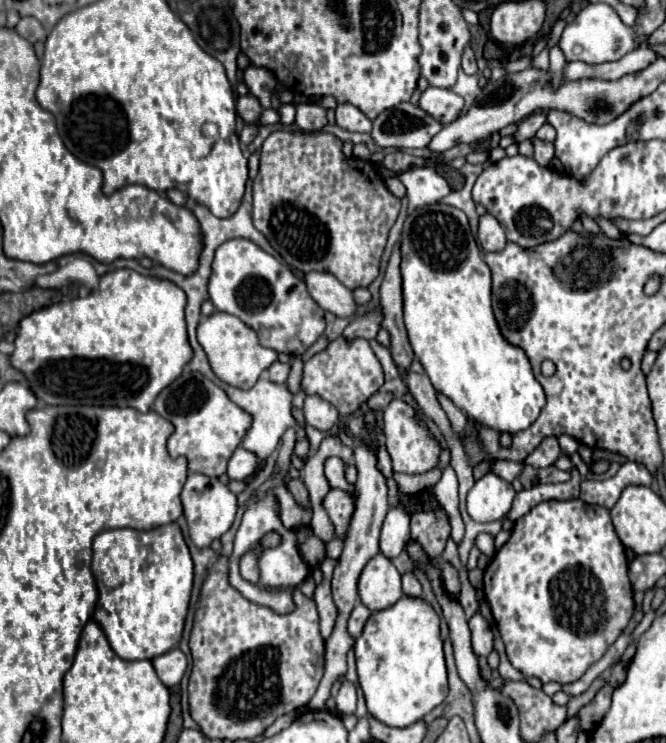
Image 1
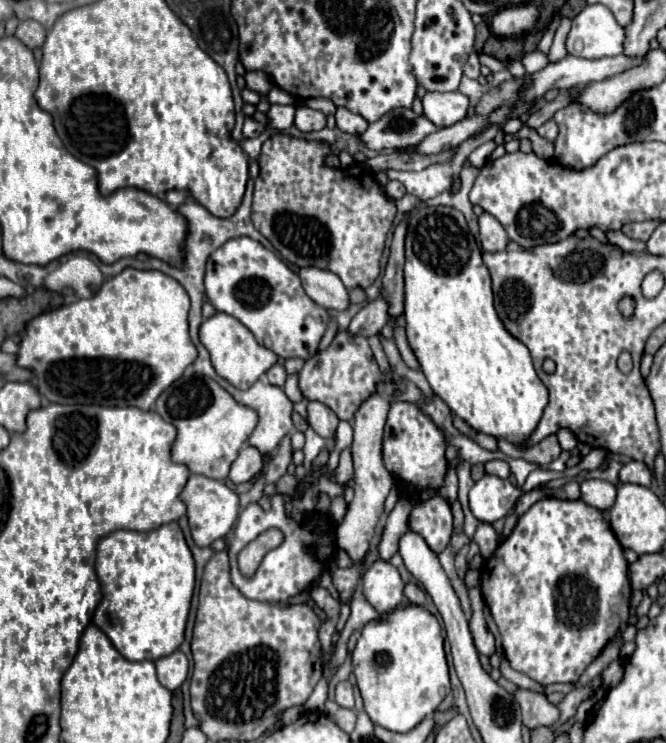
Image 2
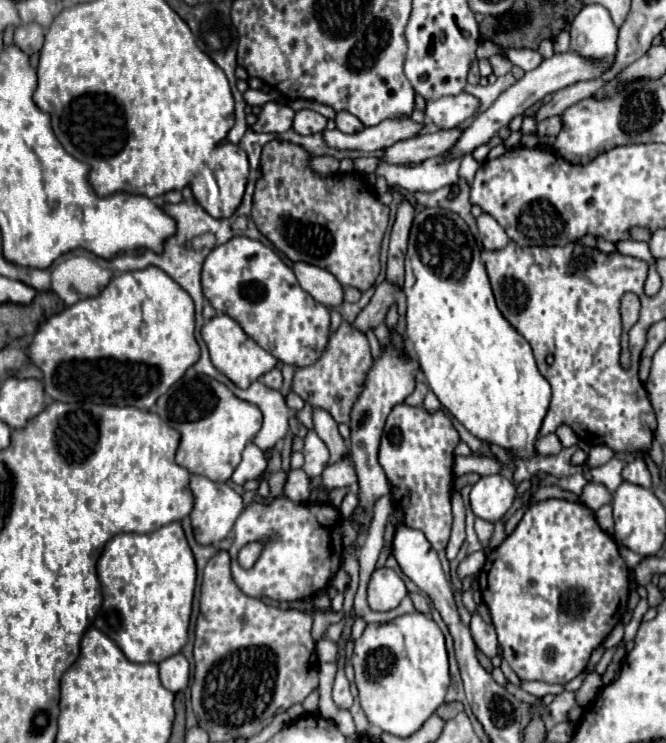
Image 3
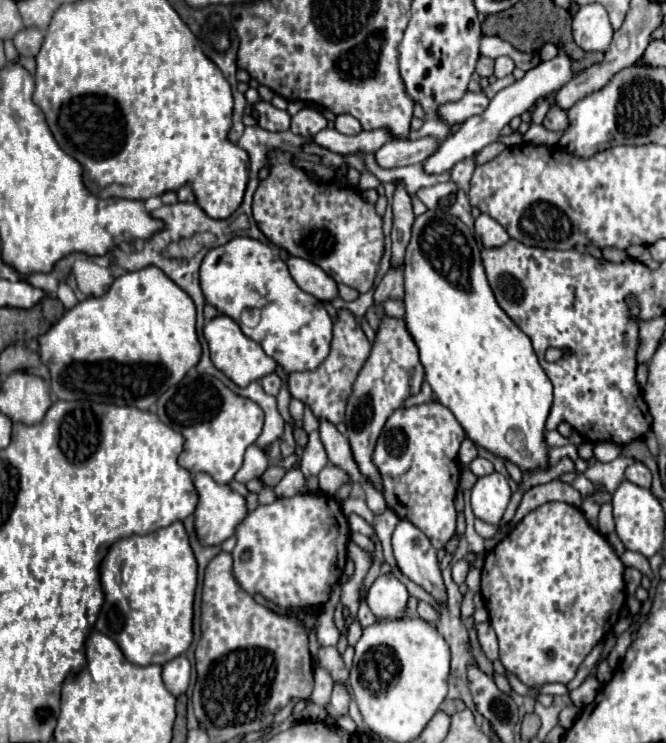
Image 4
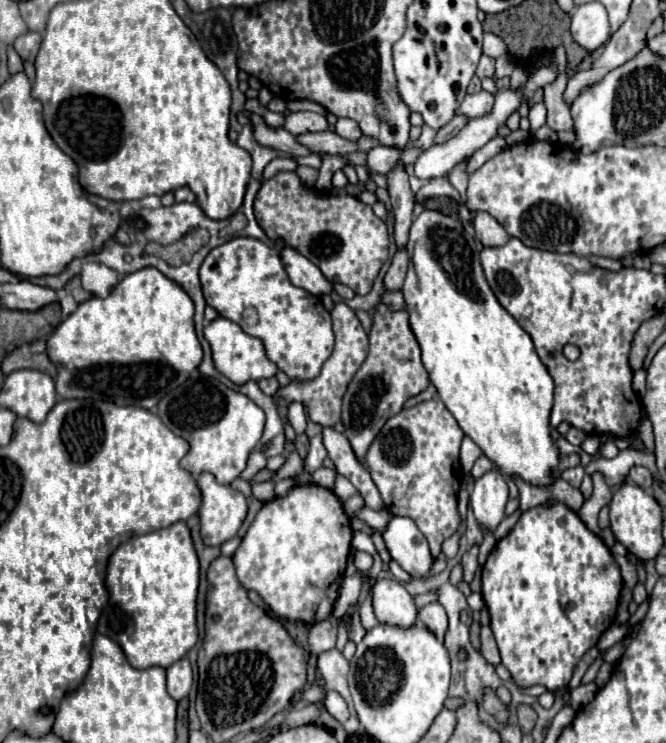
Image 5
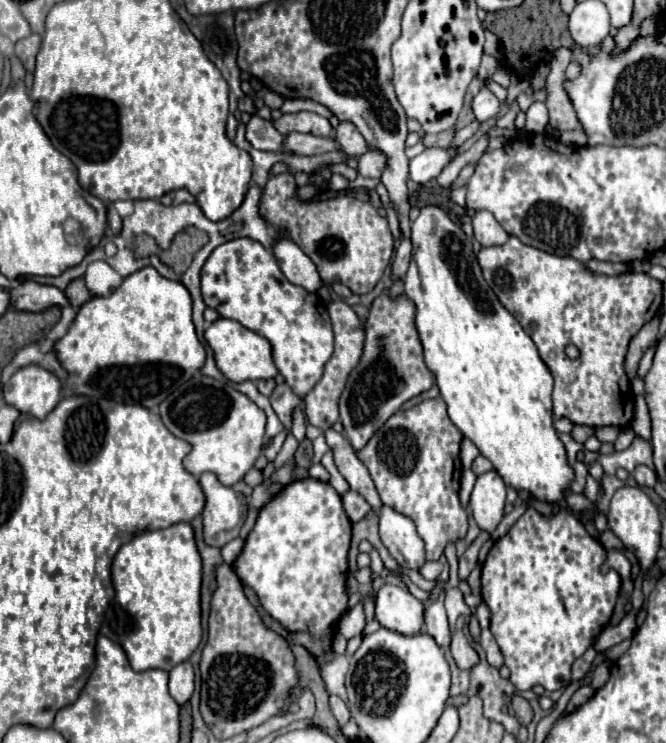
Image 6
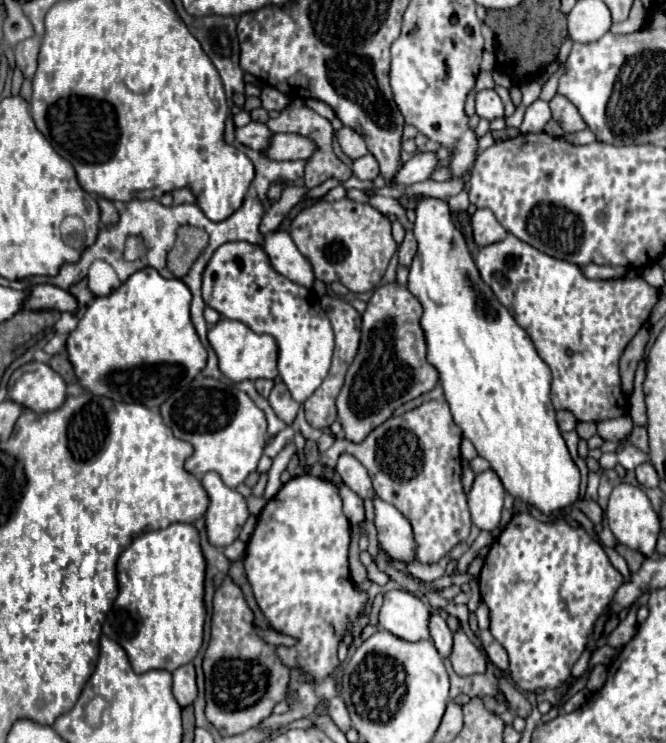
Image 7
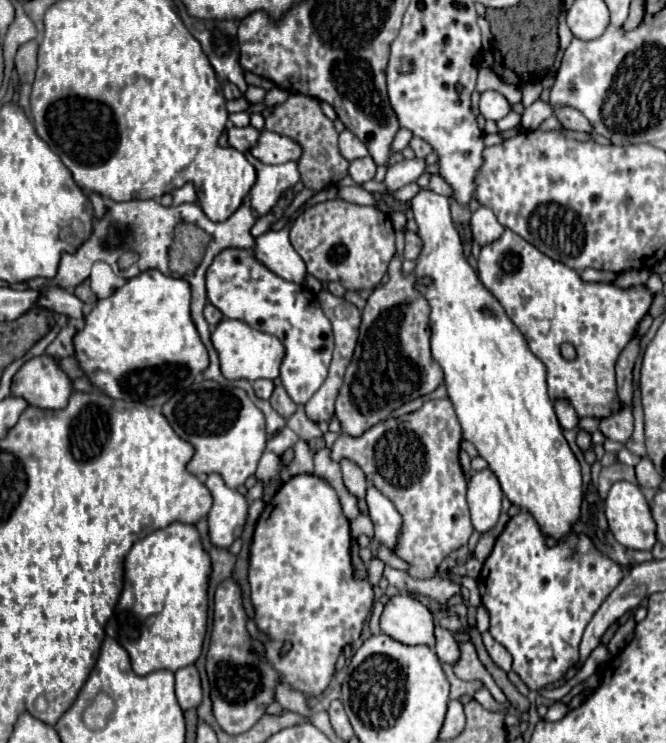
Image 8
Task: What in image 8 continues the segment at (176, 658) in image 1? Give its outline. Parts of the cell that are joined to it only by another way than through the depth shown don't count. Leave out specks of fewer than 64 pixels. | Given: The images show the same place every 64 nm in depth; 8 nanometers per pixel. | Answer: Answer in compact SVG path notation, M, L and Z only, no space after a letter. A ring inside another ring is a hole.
M194 664L180 668L176 674L176 698L182 710L196 708L202 702L202 688L200 688L200 676Z

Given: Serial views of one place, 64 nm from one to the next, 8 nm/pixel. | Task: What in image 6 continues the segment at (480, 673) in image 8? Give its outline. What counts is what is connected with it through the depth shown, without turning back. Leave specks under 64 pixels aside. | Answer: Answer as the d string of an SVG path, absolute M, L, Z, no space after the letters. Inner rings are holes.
M462 624L456 626L456 634L452 638L452 656L454 656L456 664L458 664L458 668L468 670L468 668L472 668L478 662L478 654L468 644L468 640L464 638L464 634L462 634L460 628L462 628Z

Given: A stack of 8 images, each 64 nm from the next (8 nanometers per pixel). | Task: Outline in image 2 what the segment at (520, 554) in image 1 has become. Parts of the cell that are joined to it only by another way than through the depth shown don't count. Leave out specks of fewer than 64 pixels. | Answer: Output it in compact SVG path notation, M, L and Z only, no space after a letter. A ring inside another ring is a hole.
M546 498L536 502L526 514L522 514L518 518L518 524L514 526L512 534L498 546L498 550L494 552L494 556L484 564L482 568L482 596L486 606L490 608L490 612L494 612L494 622L500 630L502 636L502 648L504 654L510 662L510 666L526 676L530 676L532 680L540 682L540 684L554 684L554 682L576 682L582 672L586 670L586 666L596 660L602 652L602 648L616 636L618 628L622 622L628 620L630 616L630 580L628 580L628 562L624 558L624 550L620 546L620 542L616 540L610 522L604 518L602 510L592 508L588 504L584 504L582 500L556 500L556 498Z

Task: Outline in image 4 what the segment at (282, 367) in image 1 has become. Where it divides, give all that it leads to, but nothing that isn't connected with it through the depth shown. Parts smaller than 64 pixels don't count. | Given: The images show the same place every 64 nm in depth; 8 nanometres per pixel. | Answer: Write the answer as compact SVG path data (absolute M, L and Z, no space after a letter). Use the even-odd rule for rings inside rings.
M272 372L272 374L268 374L268 376L264 376L264 378L260 378L260 384L262 384L262 388L268 392L268 394L278 394L278 390L280 390L280 386L282 386L282 380L280 380L280 376L276 374L276 372Z

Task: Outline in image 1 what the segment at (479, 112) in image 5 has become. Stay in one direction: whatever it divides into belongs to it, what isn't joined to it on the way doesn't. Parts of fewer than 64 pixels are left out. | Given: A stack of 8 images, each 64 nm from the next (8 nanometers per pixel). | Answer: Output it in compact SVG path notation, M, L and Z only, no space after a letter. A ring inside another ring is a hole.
M428 86L422 92L418 106L424 112L428 112L430 116L434 116L436 120L440 120L442 124L450 124L452 120L456 120L460 116L464 100L462 100L462 96L454 94L452 90Z

